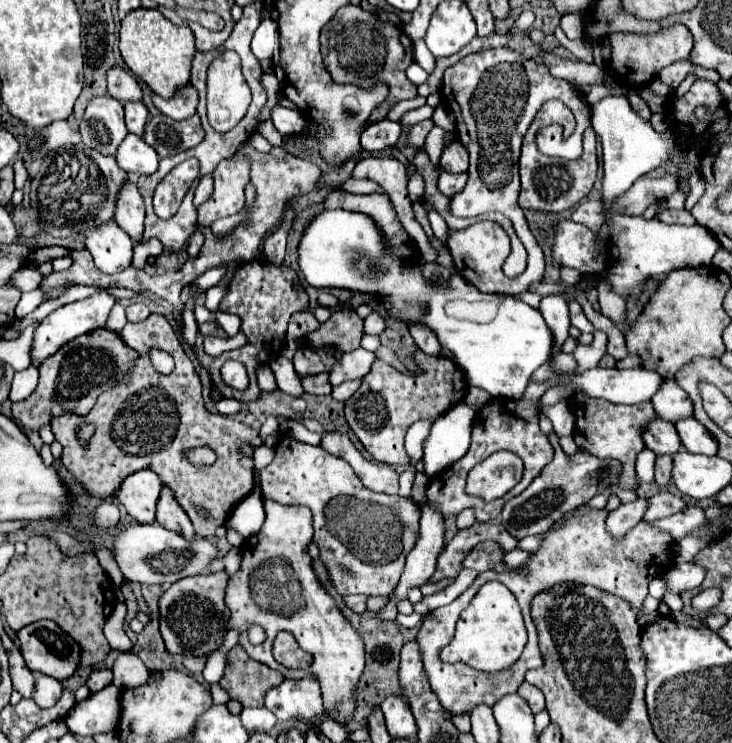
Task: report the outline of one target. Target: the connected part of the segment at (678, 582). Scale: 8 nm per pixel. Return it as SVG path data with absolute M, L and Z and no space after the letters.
M680 563L674 565L668 573L666 573L666 589L670 593L684 593L684 591L692 591L696 587L702 585L706 571L694 563Z

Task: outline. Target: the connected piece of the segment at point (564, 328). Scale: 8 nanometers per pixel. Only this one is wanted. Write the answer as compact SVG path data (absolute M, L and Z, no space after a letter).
M546 295L540 301L540 313L554 333L554 339L556 339L554 355L556 355L556 353L560 353L560 347L562 347L564 339L568 337L568 329L570 329L568 301L562 295Z

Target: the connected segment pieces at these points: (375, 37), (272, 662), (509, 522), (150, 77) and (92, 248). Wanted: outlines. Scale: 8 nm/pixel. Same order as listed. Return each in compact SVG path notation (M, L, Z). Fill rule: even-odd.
M368 13L368 17L364 15L362 19L352 21L340 33L336 33L334 51L338 53L340 69L328 69L328 73L336 83L350 83L350 85L358 85L362 89L372 89L378 83L388 85L388 97L386 97L386 101L382 101L382 105L378 105L372 111L370 123L384 119L386 113L398 101L416 97L416 85L412 81L408 81L408 77L404 73L406 67L414 61L414 57L412 57L412 41L394 23L382 21L376 15Z
M264 499L264 509L266 521L256 537L244 541L242 565L230 577L226 587L224 601L230 611L230 617L226 619L226 631L236 629L240 633L238 643L244 647L244 651L252 659L280 671L286 679L316 675L322 685L326 711L332 711L336 719L346 721L352 717L356 683L364 671L362 637L316 579L312 557L308 555L308 545L312 543L314 535L310 509L302 505L282 505L274 499ZM252 623L262 625L268 635L268 639L256 647L248 641L246 633ZM278 631L294 633L300 647L314 655L310 667L286 669L272 657L272 641Z
M554 432L549 435L549 441L554 448L554 459L550 461L550 465L546 465L546 469L540 471L540 475L530 483L526 491L510 499L500 513L500 523L506 527L506 531L512 537L522 539L526 535L546 533L560 515L564 515L566 511L572 511L572 507L588 503L598 493L608 493L608 485L618 483L618 475L622 469L620 461L596 459L582 451L568 457L560 449L558 436Z
M136 9L122 19L120 53L128 69L164 99L170 99L180 87L190 83L190 65L196 53L194 35L190 27L172 25L160 11Z
M114 221L98 225L92 235L88 235L86 249L92 253L94 263L102 273L118 273L132 265L134 241L122 233Z

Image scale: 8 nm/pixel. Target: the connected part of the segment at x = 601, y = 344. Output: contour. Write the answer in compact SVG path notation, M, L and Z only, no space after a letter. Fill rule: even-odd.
M596 331L594 333L594 343L584 347L584 345L578 345L574 349L574 359L578 363L578 367L572 371L572 373L582 373L586 369L594 369L598 367L598 361L604 357L606 353L606 341L608 337L602 333L602 331Z

